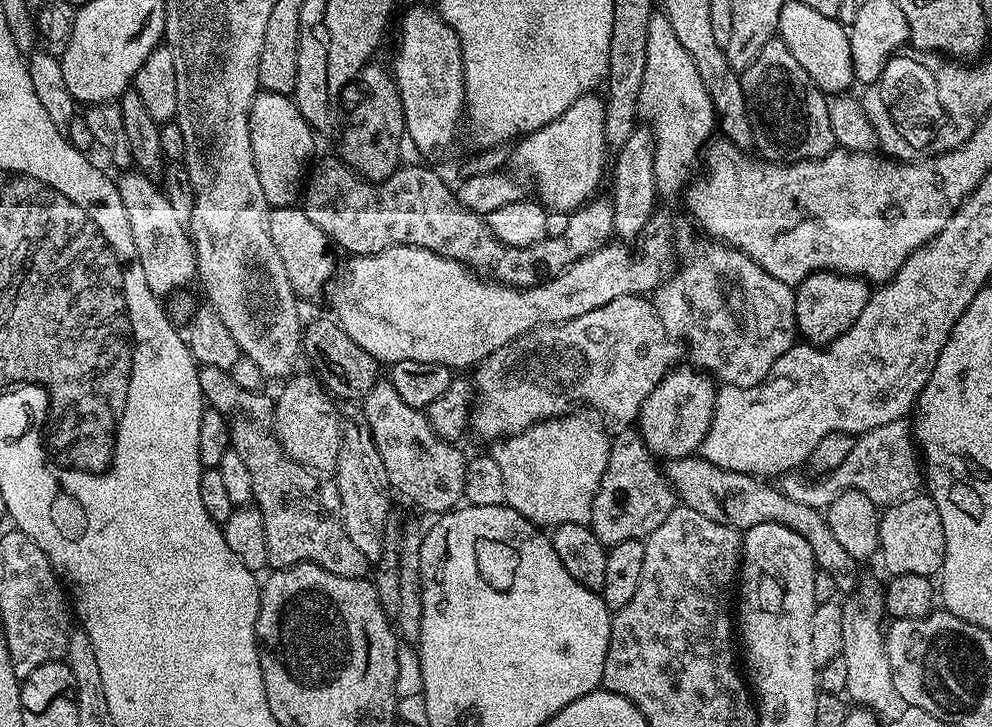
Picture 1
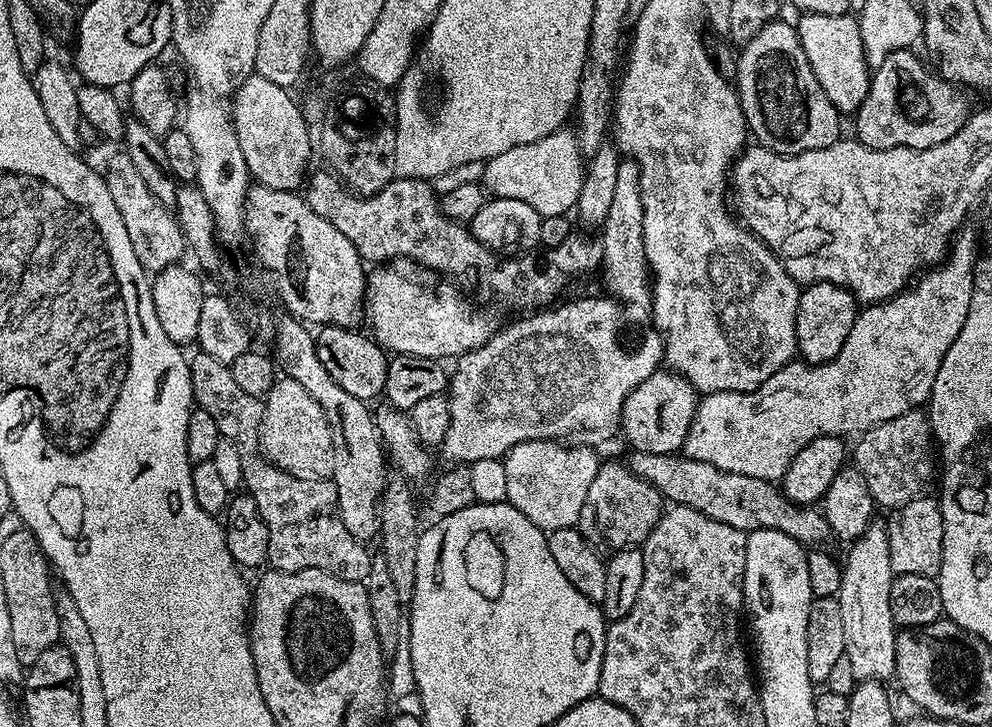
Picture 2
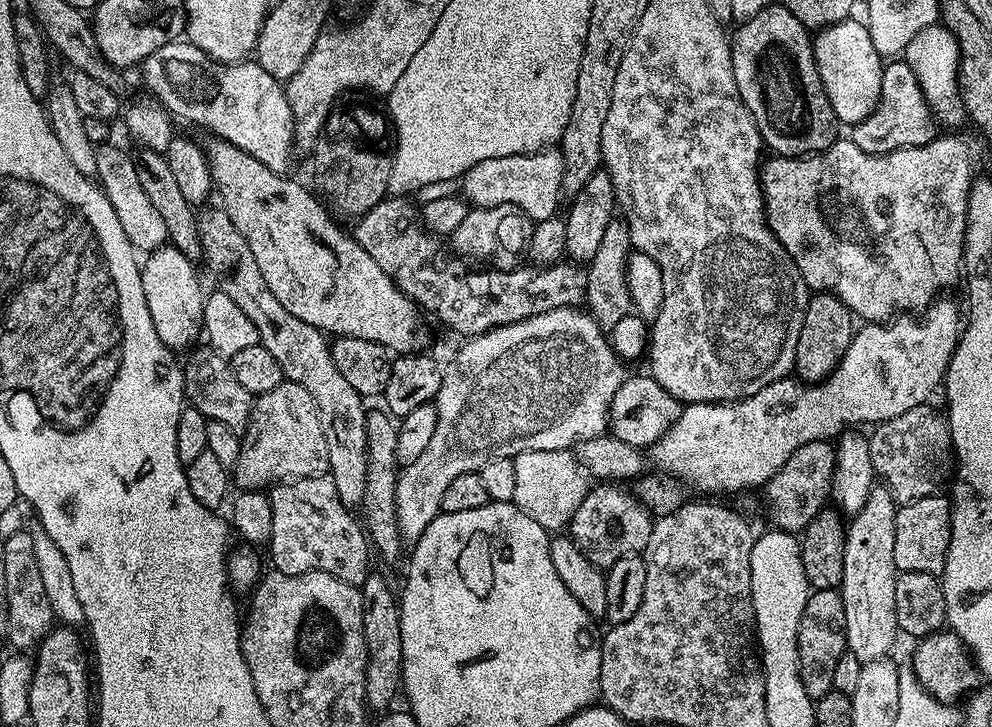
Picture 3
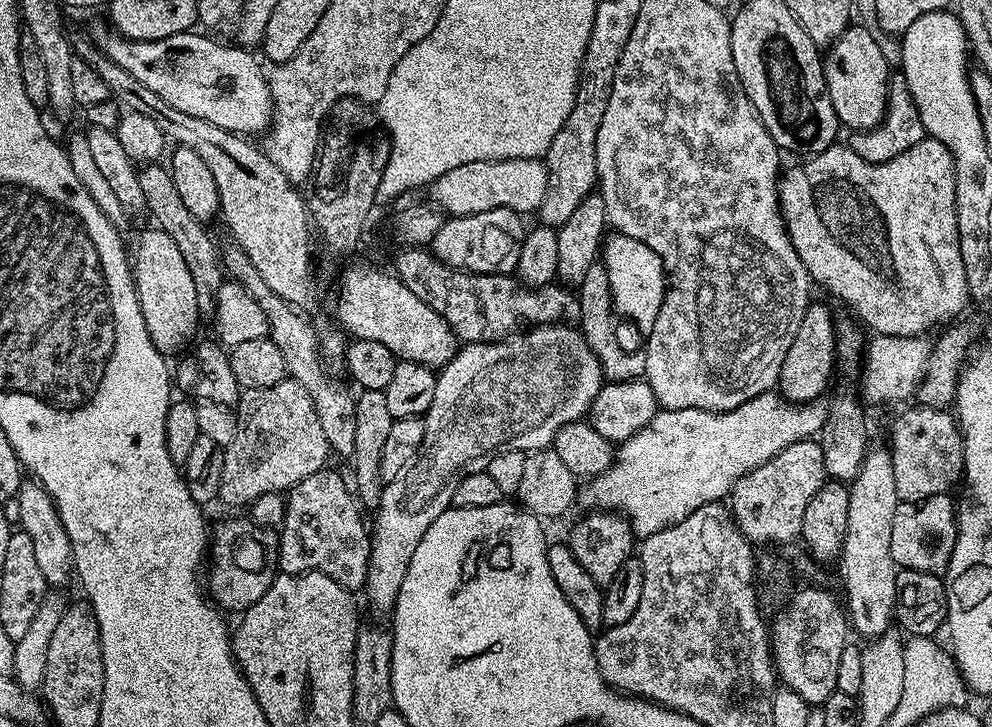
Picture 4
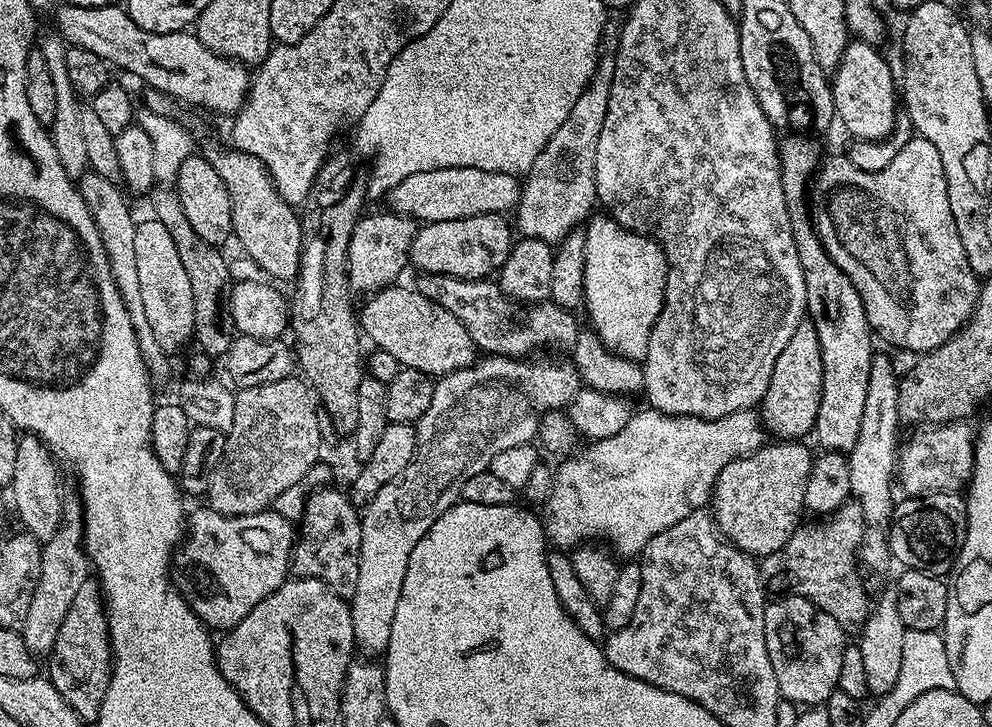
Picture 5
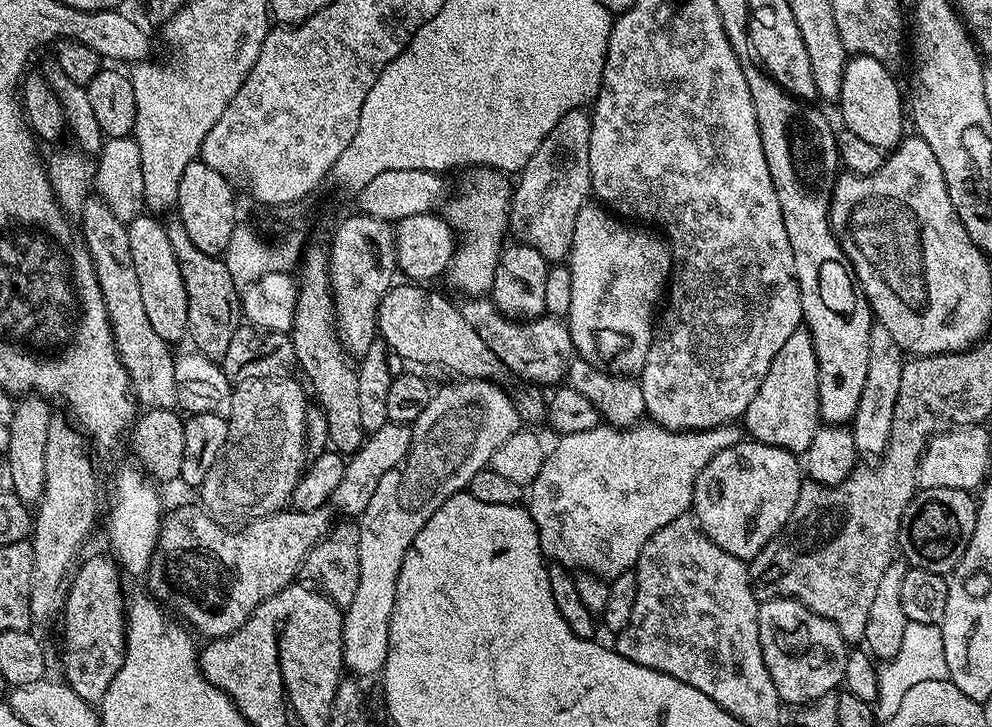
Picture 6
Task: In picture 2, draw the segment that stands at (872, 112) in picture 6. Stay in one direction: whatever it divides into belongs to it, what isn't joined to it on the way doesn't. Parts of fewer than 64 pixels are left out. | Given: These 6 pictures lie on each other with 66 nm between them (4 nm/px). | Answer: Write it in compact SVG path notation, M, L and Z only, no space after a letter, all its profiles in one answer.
M813 12L801 15L800 24L795 25L797 34L800 35L802 50L814 70L814 78L826 90L826 98L841 114L855 114L862 106L862 102L868 93L868 81L870 79L870 69L868 59L862 46L862 34L860 33L860 22L855 15L845 14L842 16L827 16L826 14L814 14Z

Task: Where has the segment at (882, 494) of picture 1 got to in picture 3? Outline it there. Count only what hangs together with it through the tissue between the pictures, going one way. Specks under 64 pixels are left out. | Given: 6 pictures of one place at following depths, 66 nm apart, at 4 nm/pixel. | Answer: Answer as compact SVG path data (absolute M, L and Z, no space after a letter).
M931 403L914 406L914 410L906 410L906 414L898 414L898 418L885 420L883 424L875 425L871 429L872 436L867 437L868 450L872 469L875 470L879 483L887 490L897 505L909 504L918 498L937 495L944 484L944 479L949 479L954 468L954 453L952 439L948 429L948 421L932 409Z

